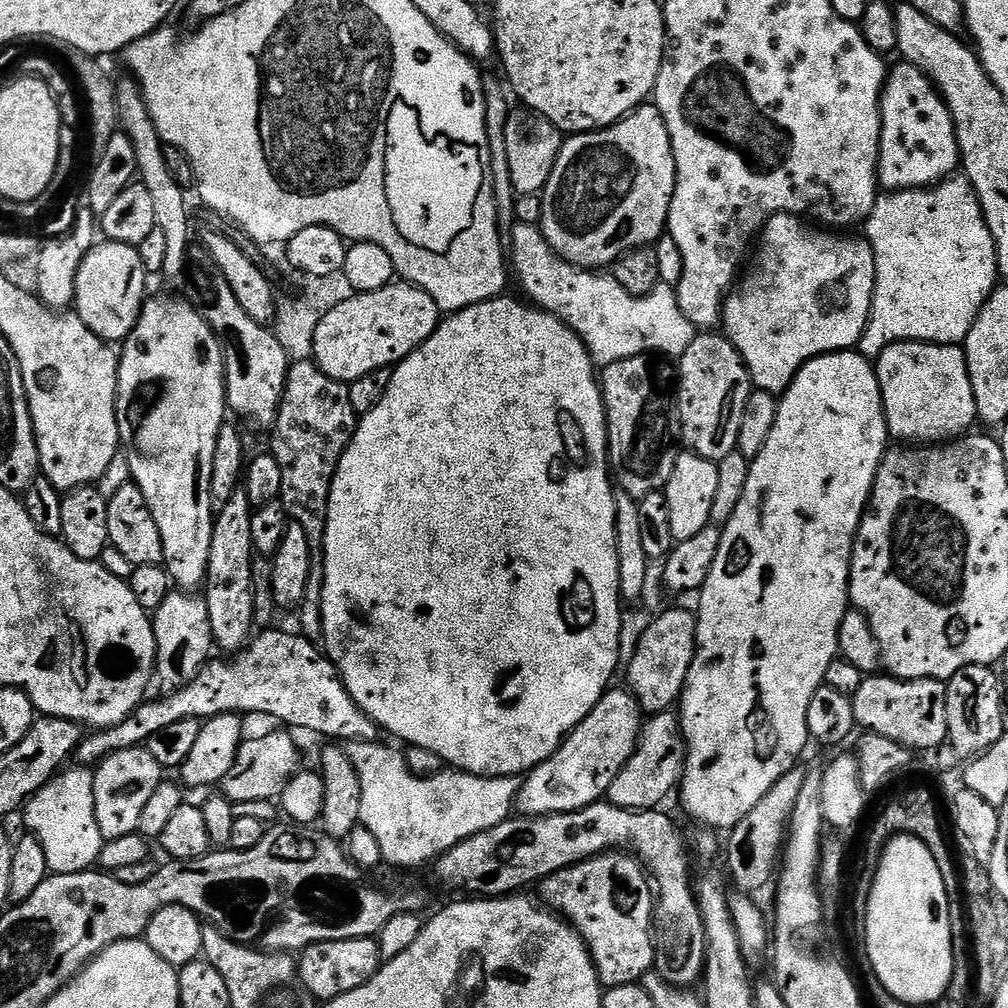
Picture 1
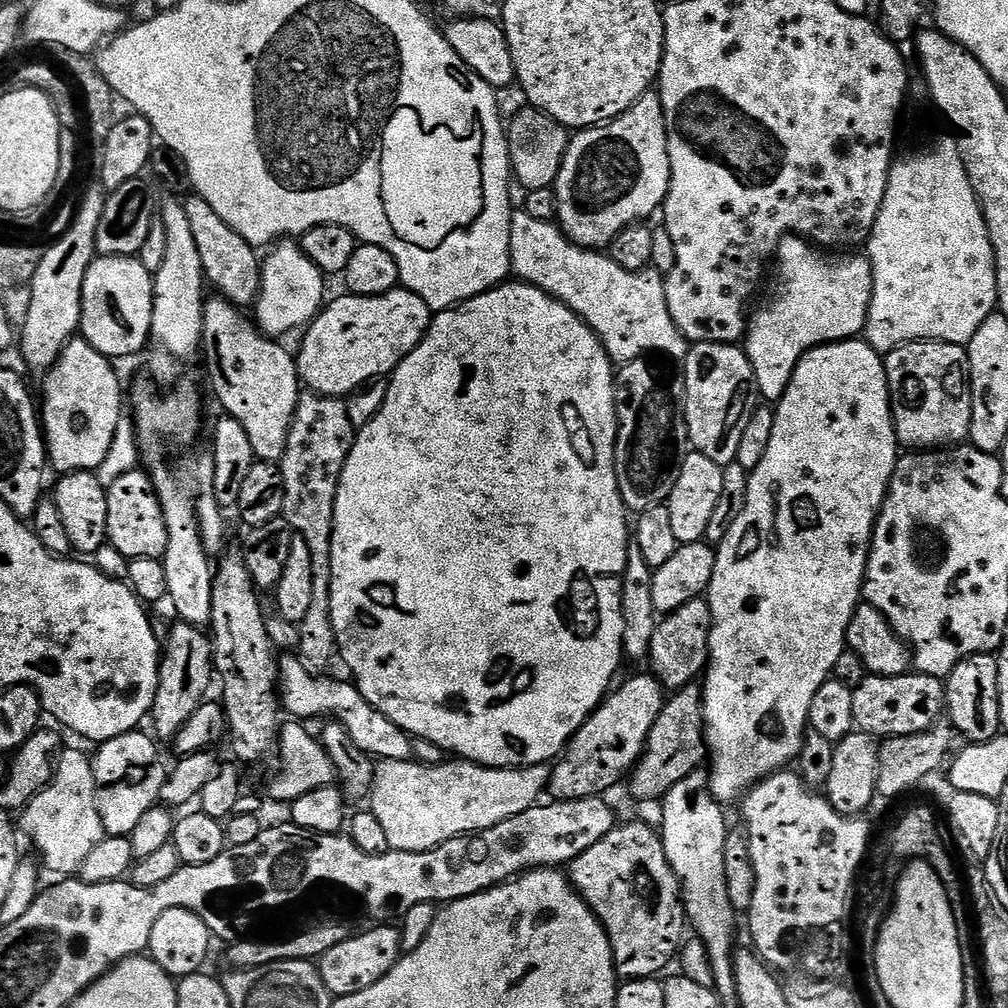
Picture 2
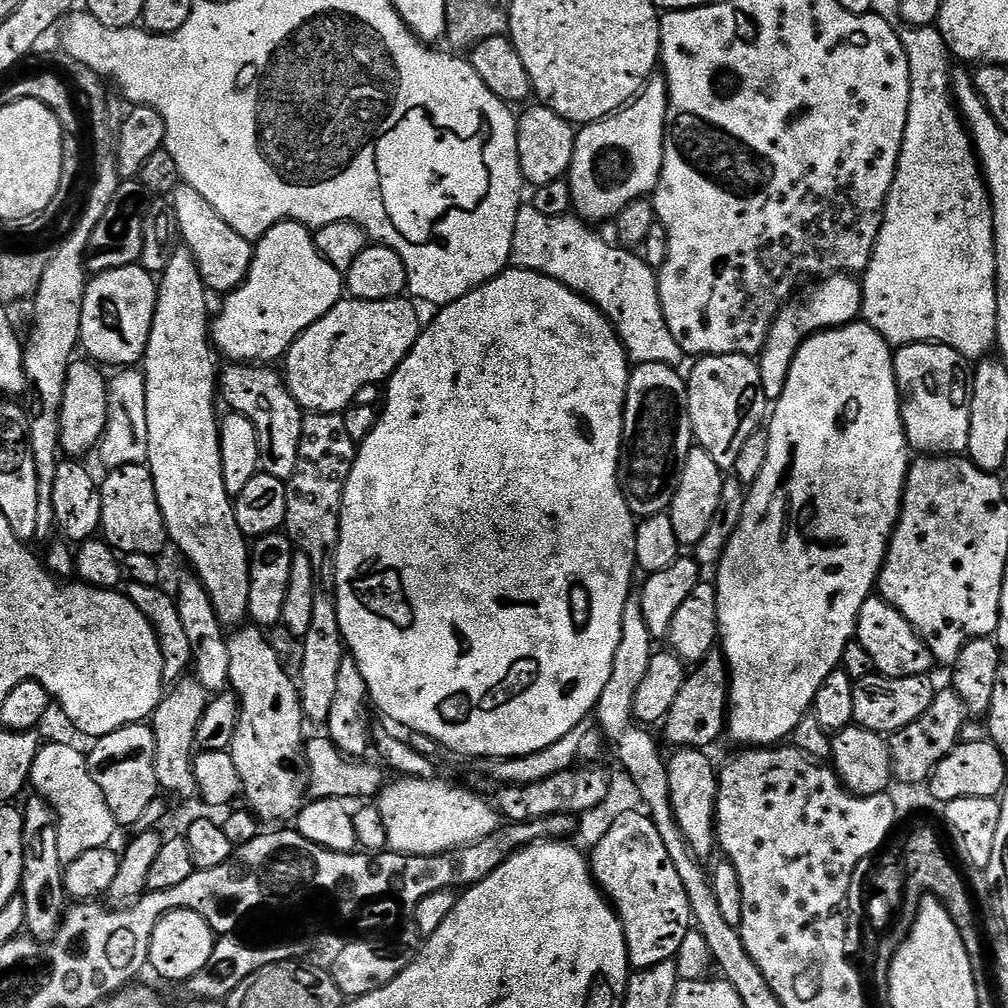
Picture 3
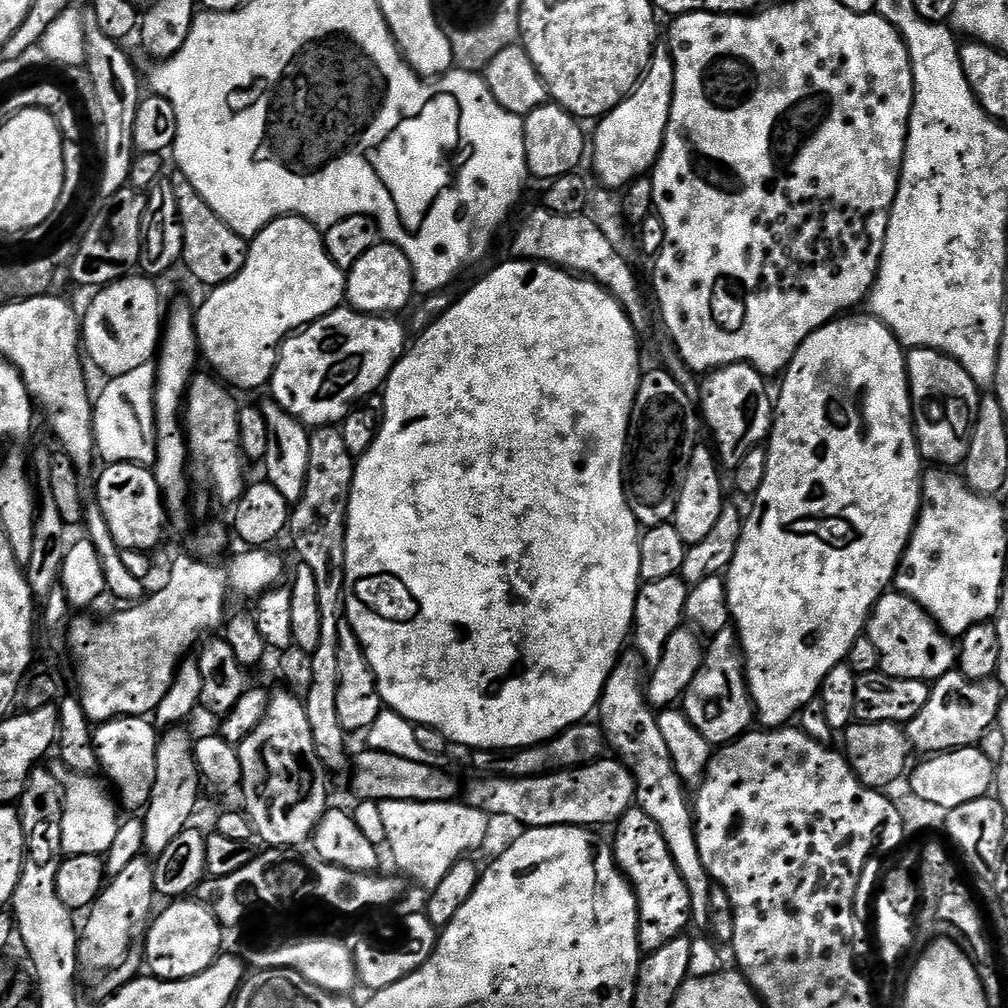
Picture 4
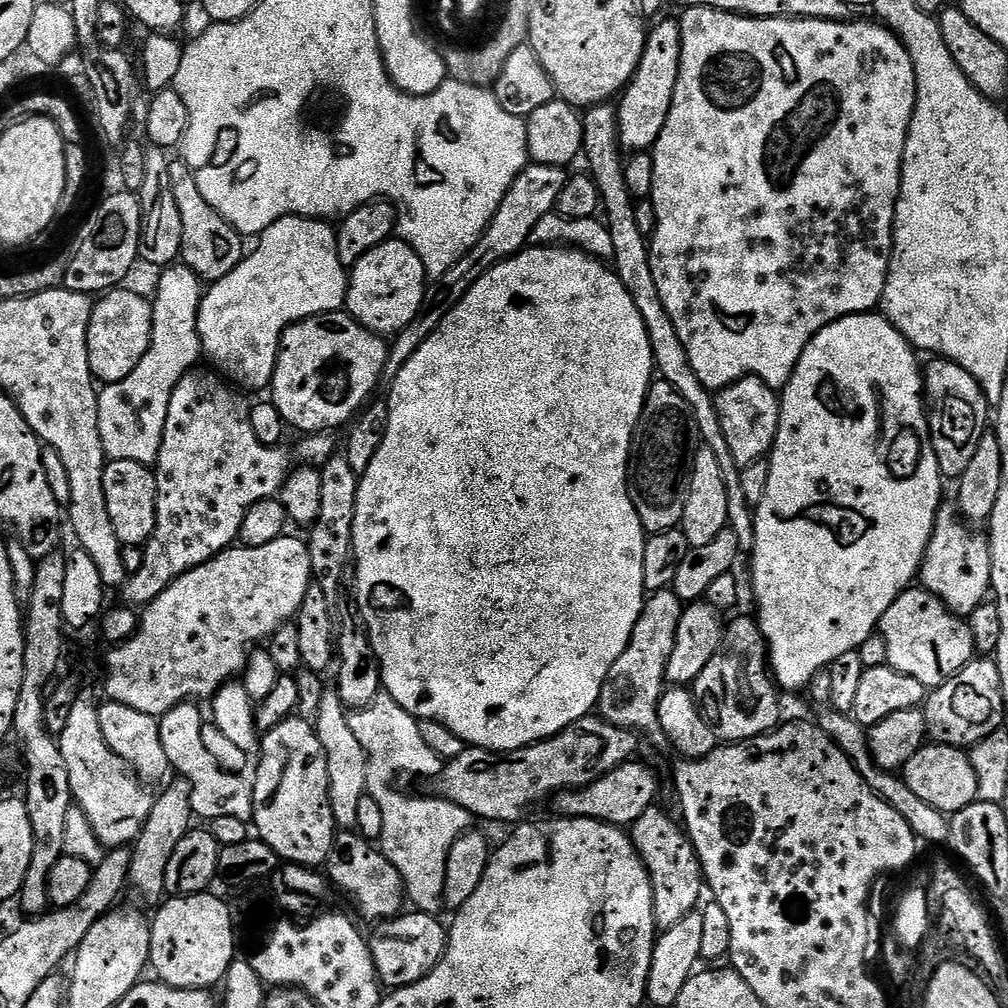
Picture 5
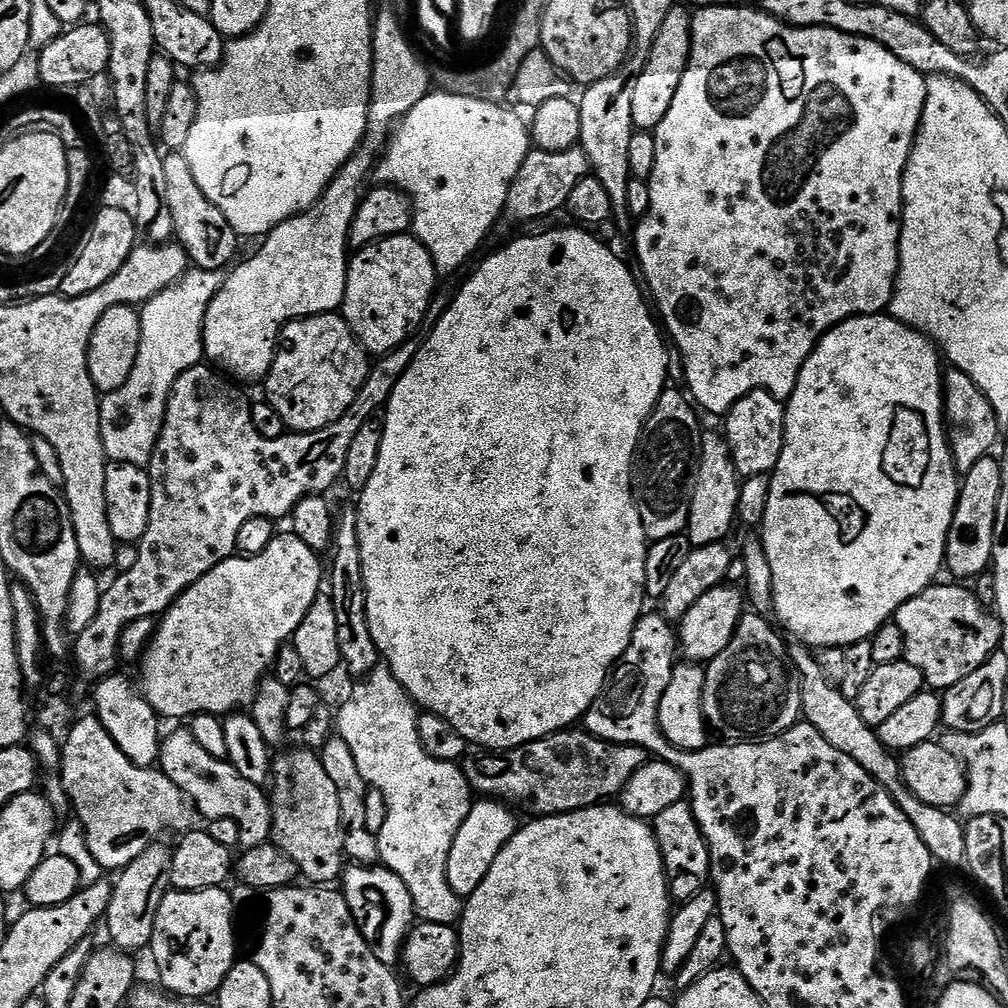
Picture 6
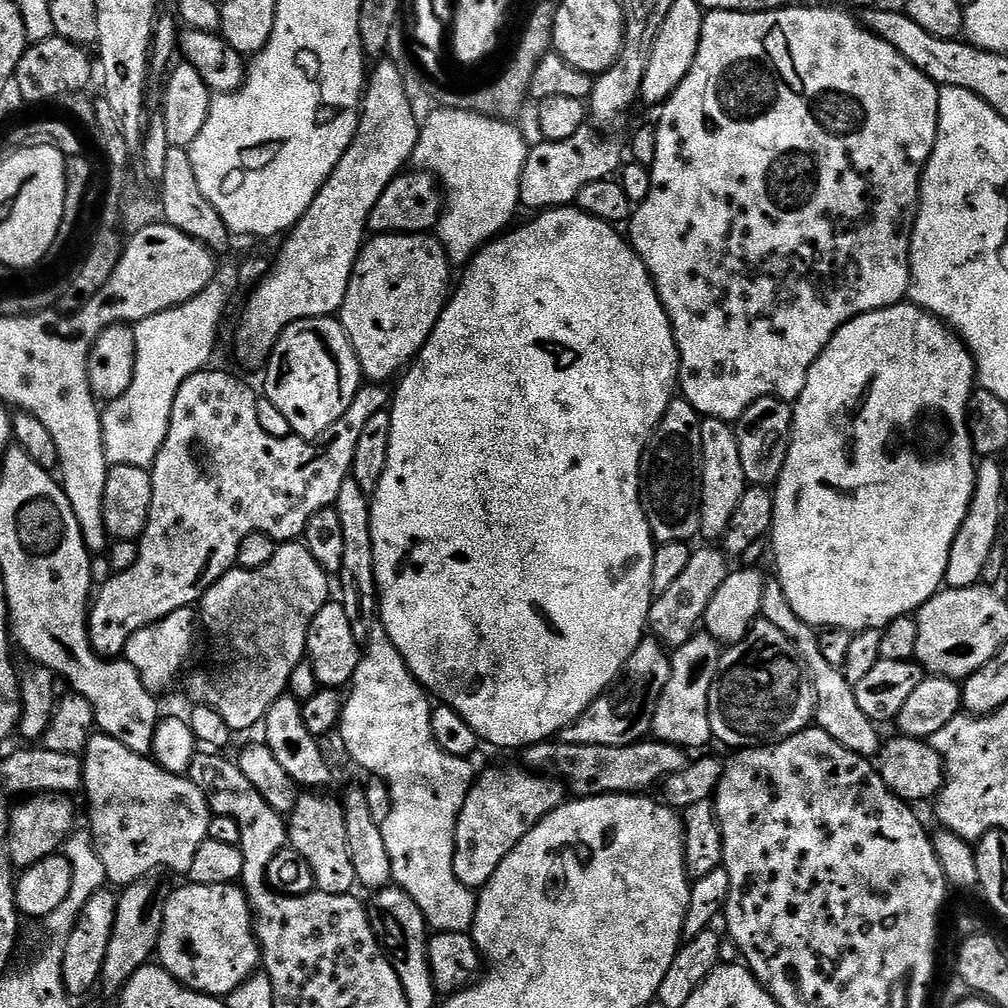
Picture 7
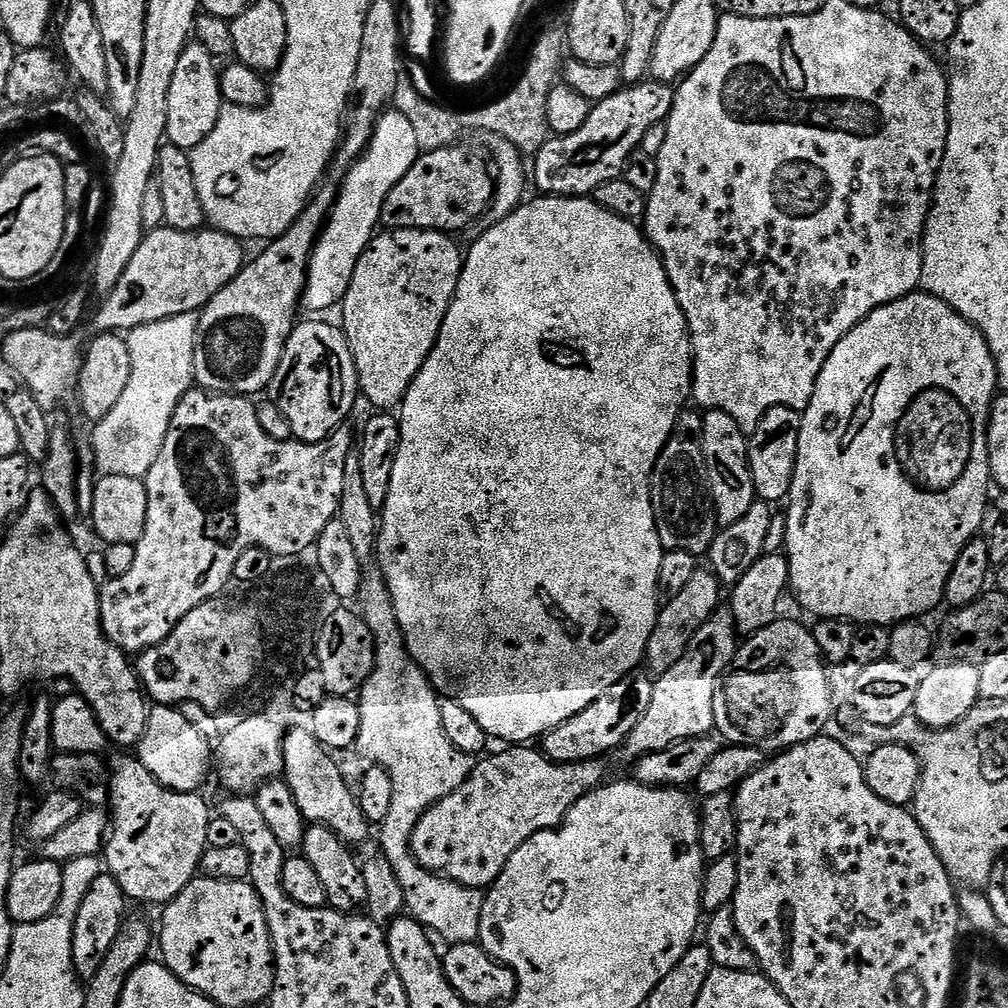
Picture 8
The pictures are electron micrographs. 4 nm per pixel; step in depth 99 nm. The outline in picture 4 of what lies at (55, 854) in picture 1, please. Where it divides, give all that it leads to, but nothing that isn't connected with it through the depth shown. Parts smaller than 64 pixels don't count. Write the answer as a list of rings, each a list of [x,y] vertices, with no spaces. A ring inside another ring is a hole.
[[[64,770],[59,773],[60,786],[64,789],[64,810],[62,812],[62,850],[65,856],[104,856],[117,837],[122,823],[116,817],[117,805],[103,783],[99,784],[95,775],[86,772]],[[104,788],[105,789],[104,789]],[[108,792],[109,796],[108,797]],[[112,800],[113,804],[112,805]],[[116,807],[116,808],[115,808]]]

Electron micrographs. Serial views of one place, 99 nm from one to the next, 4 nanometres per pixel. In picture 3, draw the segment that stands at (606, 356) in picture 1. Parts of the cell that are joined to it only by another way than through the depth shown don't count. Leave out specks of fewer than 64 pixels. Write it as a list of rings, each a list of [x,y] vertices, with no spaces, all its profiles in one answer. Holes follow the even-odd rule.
[[[522,206],[518,218],[514,218],[511,267],[554,278],[589,300],[612,324],[633,365],[662,362],[680,366],[686,353],[674,342],[670,326],[666,326],[657,273],[643,255],[611,239],[603,240],[592,228],[591,223],[575,214],[550,218],[550,214]]]

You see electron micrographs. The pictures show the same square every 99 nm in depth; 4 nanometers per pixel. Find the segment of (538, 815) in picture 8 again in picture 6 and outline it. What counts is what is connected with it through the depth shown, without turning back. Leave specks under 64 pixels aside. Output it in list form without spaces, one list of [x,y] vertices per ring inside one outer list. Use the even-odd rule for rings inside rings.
[[[480,798],[473,803],[470,814],[466,814],[466,822],[462,822],[458,834],[454,834],[454,846],[450,846],[450,858],[446,862],[446,878],[454,894],[458,894],[461,898],[474,894],[482,878],[486,878],[494,858],[498,858],[506,842],[514,838],[518,821],[511,811],[515,812],[503,800]]]

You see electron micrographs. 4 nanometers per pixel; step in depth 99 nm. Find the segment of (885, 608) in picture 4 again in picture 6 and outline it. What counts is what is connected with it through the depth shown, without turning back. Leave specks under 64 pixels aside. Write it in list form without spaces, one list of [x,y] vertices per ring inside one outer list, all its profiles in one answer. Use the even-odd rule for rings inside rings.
[[[956,582],[940,583],[933,583],[931,588],[922,590],[922,594],[907,600],[894,617],[898,630],[902,630],[902,638],[906,638],[904,659],[910,662],[910,666],[918,666],[918,670],[922,670],[925,685],[932,690],[943,690],[954,686],[954,682],[962,682],[966,674],[974,674],[974,670],[978,670],[978,666],[989,660],[1000,647],[1000,622],[980,603],[975,591],[968,589],[967,592],[964,589],[967,587]]]

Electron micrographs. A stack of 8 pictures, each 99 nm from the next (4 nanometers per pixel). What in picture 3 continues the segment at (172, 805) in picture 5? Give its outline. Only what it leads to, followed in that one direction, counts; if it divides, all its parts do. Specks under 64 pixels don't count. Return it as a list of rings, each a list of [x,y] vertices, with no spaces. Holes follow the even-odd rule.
[[[185,678],[179,684],[171,685],[172,692],[163,697],[150,717],[150,727],[154,734],[154,770],[156,782],[161,789],[176,796],[197,795],[196,779],[192,762],[197,751],[196,735],[198,726],[208,709],[210,693],[195,678]]]

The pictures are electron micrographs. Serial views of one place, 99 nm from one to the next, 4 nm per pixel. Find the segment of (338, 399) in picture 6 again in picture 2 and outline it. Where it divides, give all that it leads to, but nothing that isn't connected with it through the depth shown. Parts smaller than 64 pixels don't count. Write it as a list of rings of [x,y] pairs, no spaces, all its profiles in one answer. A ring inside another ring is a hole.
[[[403,286],[377,296],[343,295],[333,304],[325,303],[319,316],[307,325],[296,356],[303,387],[319,396],[347,398],[373,380],[391,377],[397,366],[423,342],[432,325],[433,309],[419,294]]]

